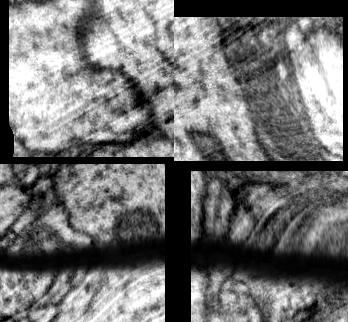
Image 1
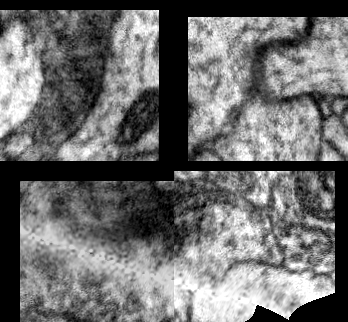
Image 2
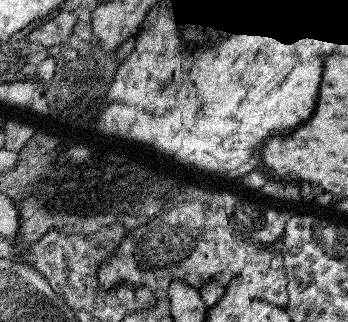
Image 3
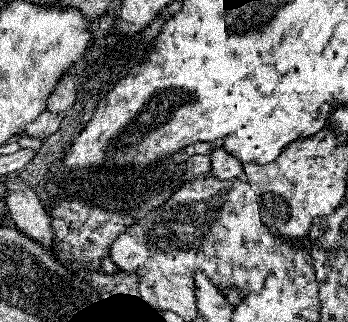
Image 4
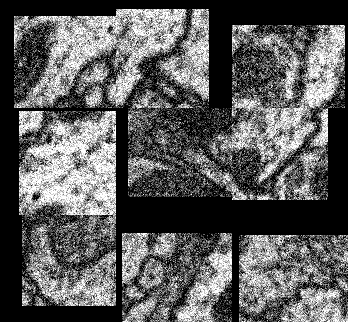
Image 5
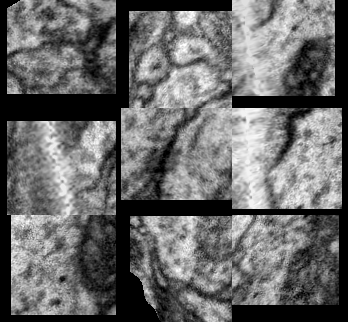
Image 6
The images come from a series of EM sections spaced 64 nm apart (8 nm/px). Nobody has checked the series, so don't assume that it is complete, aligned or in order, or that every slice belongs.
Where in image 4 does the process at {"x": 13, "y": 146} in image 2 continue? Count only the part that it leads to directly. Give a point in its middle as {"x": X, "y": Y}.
{"x": 64, "y": 99}

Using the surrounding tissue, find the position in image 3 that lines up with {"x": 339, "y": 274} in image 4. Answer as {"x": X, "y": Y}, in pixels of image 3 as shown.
{"x": 311, "y": 259}

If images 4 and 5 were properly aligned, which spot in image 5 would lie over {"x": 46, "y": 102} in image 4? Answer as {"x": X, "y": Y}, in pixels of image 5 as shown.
{"x": 154, "y": 255}

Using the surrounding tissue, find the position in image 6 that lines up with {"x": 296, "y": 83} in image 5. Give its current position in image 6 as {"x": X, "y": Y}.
{"x": 209, "y": 191}

